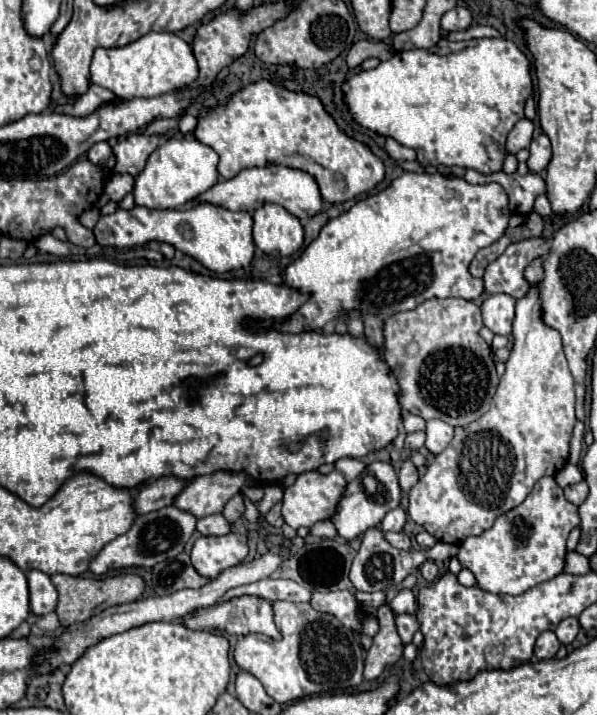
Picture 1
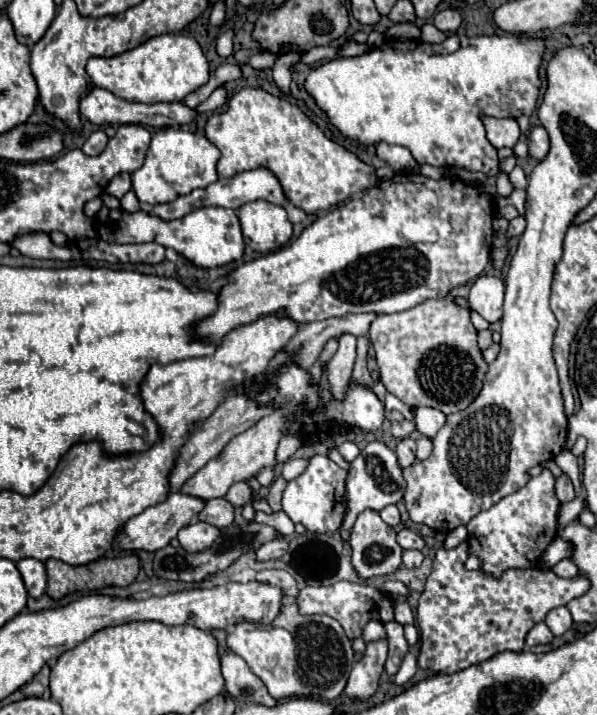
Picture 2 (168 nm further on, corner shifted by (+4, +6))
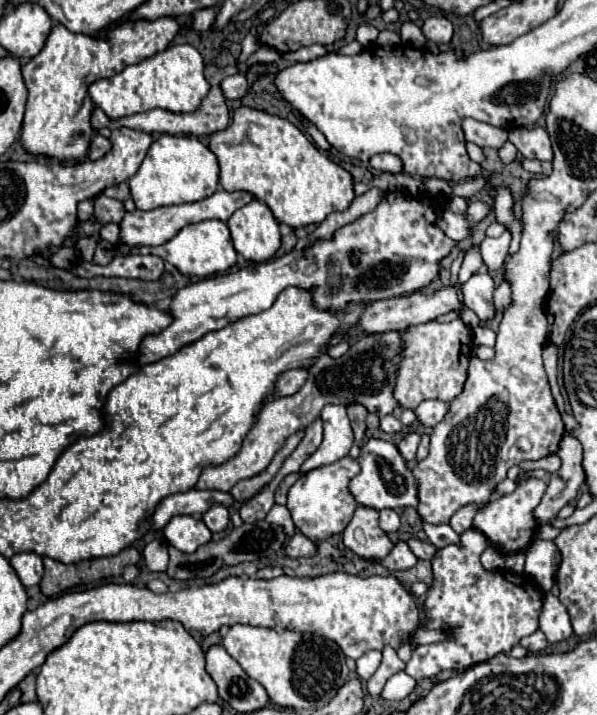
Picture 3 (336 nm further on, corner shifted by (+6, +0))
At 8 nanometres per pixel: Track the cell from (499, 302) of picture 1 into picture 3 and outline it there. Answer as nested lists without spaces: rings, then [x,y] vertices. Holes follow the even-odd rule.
[[[473,274],[467,284],[463,284],[463,296],[465,304],[479,316],[481,322],[487,322],[495,316],[493,306],[493,292],[495,284],[489,274]]]

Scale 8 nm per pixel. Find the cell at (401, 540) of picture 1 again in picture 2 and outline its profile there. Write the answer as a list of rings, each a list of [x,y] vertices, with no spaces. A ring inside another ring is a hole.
[[[403,528],[401,532],[397,532],[397,542],[401,544],[401,548],[423,550],[423,546],[425,546],[423,536],[419,536],[419,534],[415,534],[413,530],[407,530],[407,528]]]

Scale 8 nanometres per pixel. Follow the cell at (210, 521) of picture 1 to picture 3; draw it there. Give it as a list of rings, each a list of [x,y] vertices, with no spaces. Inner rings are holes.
[[[213,504],[205,514],[203,514],[203,522],[207,524],[207,528],[211,532],[223,532],[229,524],[229,510],[221,504]]]

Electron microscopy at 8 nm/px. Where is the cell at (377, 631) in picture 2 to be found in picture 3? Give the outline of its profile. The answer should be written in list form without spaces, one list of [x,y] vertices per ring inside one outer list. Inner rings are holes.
[[[369,650],[356,661],[356,673],[361,680],[366,681],[375,674],[377,666],[381,662],[381,652],[379,650]]]

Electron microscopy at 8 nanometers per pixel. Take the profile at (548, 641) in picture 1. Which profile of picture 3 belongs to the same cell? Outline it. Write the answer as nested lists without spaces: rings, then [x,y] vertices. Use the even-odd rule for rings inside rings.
[[[537,630],[537,632],[533,632],[531,636],[525,636],[525,638],[521,640],[521,646],[527,648],[529,652],[537,654],[537,652],[541,652],[541,650],[547,648],[547,638],[545,638],[545,634],[543,634],[541,630]]]

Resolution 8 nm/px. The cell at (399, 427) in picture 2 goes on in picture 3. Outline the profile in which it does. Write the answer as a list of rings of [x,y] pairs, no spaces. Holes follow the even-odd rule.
[[[389,414],[381,420],[381,430],[387,432],[387,434],[397,434],[397,432],[401,432],[401,428],[403,428],[401,422],[393,414]]]

